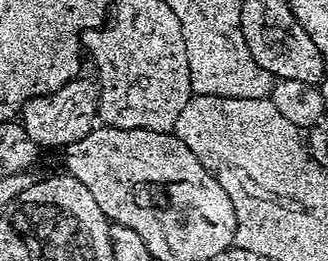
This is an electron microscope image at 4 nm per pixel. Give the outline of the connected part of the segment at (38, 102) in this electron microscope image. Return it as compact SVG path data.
M78 76L57 91L30 99L20 112L19 123L37 148L62 149L91 132L98 119L98 104L98 81Z

